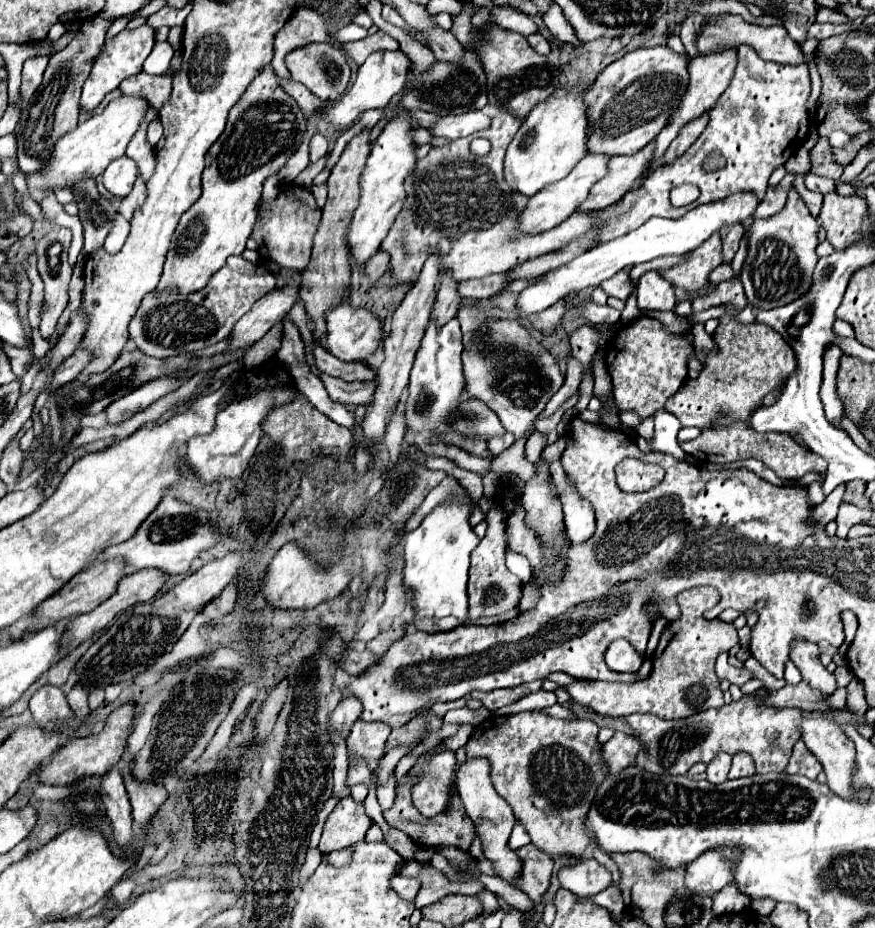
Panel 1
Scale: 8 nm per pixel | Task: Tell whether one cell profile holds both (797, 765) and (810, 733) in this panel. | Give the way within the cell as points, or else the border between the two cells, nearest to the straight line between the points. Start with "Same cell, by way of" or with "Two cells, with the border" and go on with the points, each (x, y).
Two cells, with the border (800, 739), (804, 741), (806, 748), (808, 748), (808, 750), (814, 756), (816, 756), (818, 762), (820, 762), (820, 764), (822, 765), (823, 770)

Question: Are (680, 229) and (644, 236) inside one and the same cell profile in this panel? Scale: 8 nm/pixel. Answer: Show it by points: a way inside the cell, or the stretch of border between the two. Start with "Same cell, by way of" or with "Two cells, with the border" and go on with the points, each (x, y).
Same cell, by way of (662, 230)

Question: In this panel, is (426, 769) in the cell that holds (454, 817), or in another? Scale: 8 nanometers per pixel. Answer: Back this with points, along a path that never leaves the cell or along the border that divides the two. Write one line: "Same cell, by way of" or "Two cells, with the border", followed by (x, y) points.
Two cells, with the border (410, 772), (418, 777), (411, 791), (411, 799), (415, 809), (422, 816), (434, 817), (441, 814), (448, 805), (449, 787), (455, 785)

